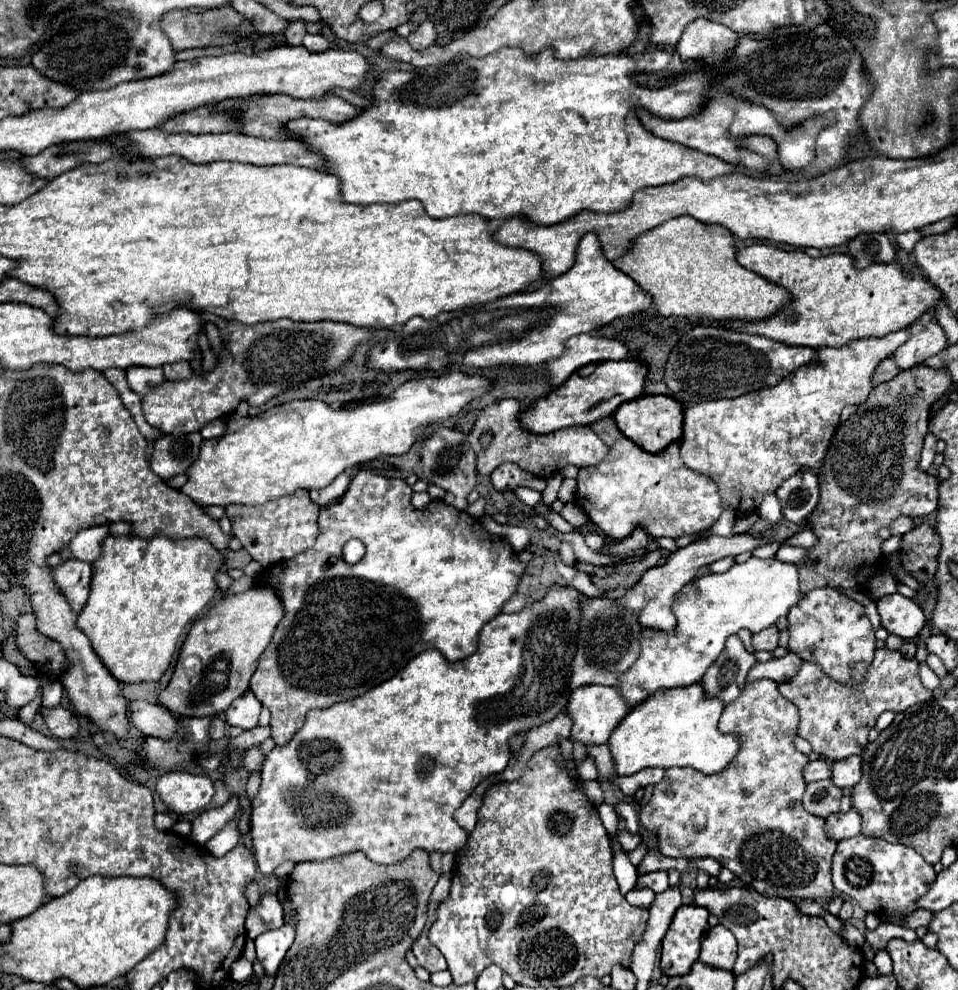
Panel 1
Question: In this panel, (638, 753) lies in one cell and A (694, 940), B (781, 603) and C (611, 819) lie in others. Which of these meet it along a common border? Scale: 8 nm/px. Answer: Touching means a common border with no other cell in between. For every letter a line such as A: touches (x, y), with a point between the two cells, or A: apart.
A: apart
B: touches (663, 688)
C: apart

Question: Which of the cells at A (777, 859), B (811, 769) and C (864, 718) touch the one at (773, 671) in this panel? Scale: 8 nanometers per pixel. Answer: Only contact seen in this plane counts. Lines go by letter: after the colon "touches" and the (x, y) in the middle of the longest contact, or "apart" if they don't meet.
A: touches (761, 679)
B: apart
C: touches (792, 676)

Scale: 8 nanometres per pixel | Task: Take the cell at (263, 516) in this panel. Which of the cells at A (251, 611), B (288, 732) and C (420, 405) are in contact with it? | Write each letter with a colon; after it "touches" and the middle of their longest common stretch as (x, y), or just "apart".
A: apart
B: touches (304, 550)
C: touches (267, 502)

